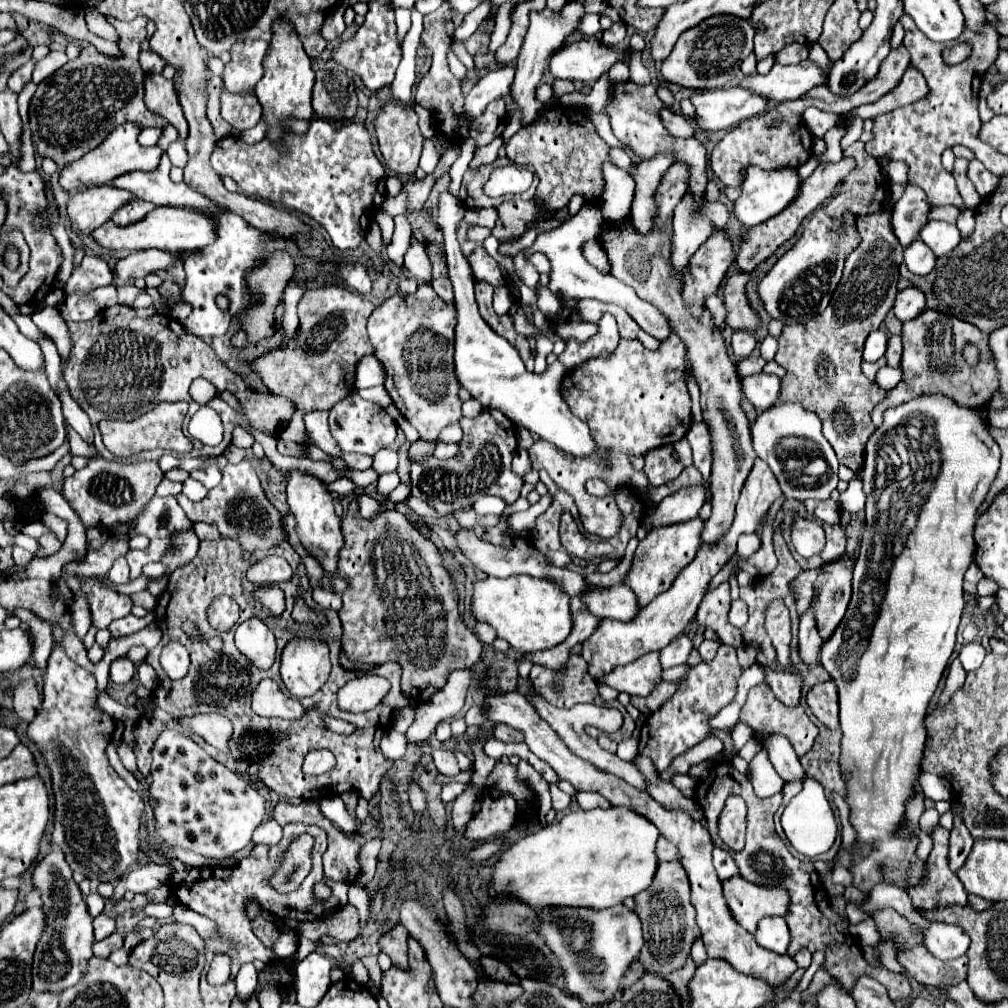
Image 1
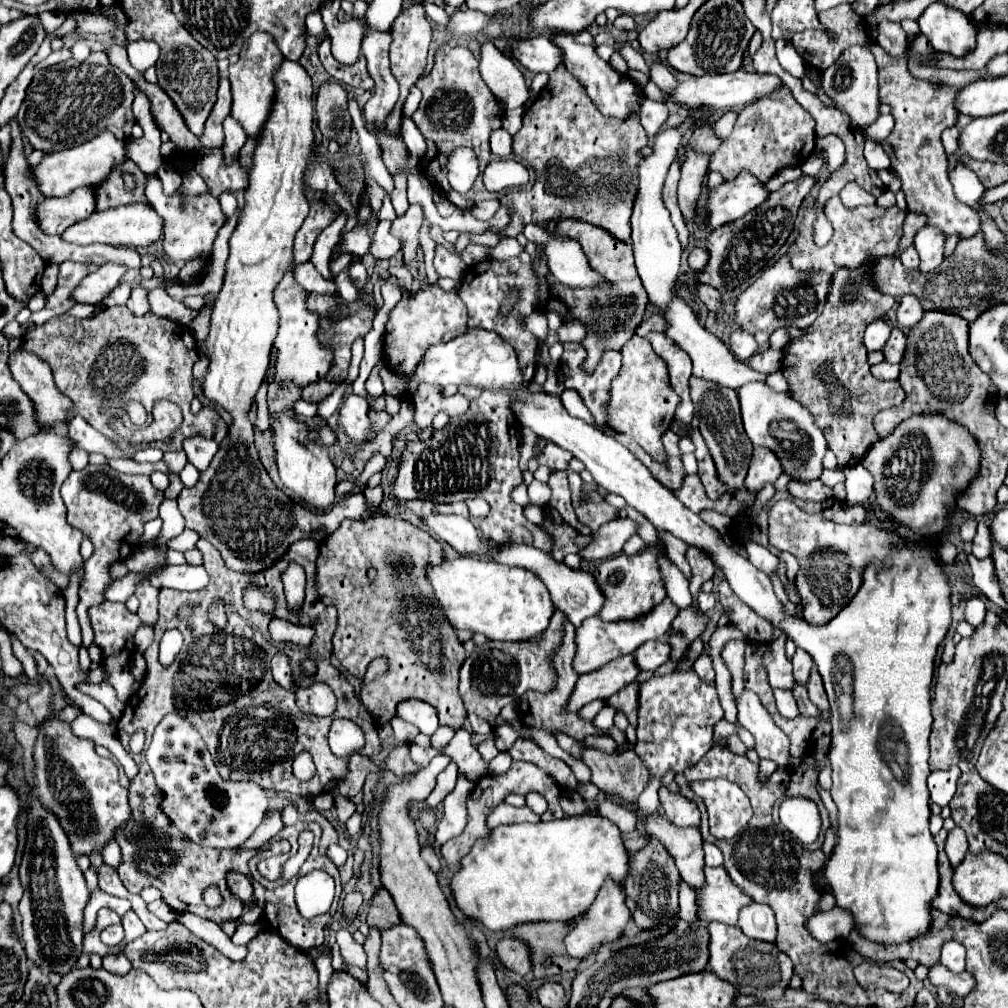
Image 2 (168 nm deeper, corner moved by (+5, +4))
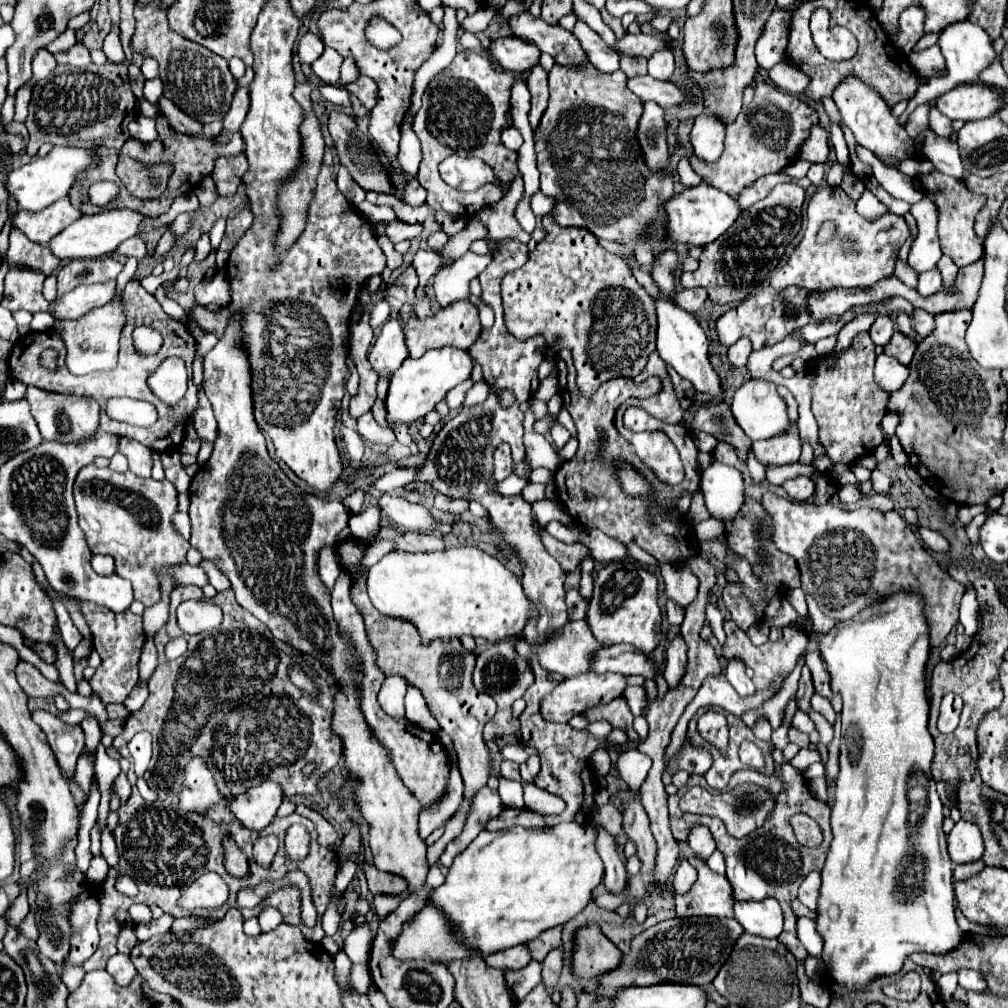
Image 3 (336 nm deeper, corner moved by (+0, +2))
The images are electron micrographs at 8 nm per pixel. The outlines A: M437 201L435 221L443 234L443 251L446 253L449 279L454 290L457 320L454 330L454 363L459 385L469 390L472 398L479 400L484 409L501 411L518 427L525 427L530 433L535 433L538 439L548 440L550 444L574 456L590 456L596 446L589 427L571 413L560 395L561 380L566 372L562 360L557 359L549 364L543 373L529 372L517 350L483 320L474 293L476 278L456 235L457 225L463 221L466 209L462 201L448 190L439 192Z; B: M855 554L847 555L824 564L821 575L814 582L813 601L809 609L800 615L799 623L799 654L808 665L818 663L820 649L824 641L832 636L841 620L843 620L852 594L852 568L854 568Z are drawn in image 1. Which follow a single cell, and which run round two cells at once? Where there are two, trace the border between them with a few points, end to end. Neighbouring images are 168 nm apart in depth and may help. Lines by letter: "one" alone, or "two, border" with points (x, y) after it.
A: one
B: two, border (809, 605), (813, 608), (816, 630), (823, 641)

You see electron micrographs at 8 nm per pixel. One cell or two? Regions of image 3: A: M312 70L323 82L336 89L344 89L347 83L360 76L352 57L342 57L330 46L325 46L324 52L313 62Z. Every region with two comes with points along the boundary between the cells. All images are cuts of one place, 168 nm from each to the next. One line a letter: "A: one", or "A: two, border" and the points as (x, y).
A: two, border (344, 57), (339, 67), (339, 78), (335, 86)

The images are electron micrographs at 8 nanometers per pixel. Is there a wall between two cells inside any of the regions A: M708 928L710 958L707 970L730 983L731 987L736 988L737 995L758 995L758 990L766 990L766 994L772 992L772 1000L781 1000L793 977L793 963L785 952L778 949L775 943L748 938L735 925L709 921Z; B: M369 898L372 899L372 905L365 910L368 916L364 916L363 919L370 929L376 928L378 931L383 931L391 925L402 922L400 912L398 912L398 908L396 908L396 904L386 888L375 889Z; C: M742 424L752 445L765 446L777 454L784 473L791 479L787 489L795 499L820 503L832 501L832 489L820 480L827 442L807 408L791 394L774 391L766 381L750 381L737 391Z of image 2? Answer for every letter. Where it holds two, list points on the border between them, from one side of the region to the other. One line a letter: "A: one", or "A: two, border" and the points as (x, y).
A: one
B: one
C: two, border (791, 479), (805, 480), (819, 479)

